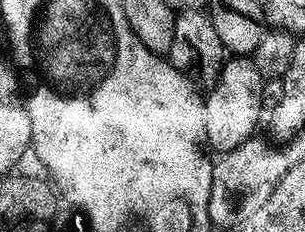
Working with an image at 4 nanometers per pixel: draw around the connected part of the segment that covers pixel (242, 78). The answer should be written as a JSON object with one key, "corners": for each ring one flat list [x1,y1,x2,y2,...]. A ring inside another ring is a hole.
{"corners":[[232,55,224,59,219,81,206,93,203,101,205,140,208,145,212,144,216,148,216,153,232,151,256,135,259,116,262,117,265,112,261,106,263,84,264,78,250,58]]}

